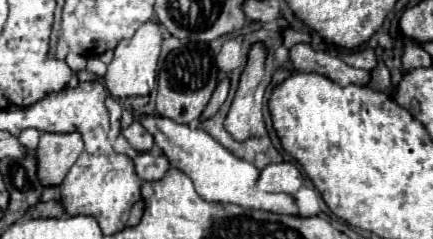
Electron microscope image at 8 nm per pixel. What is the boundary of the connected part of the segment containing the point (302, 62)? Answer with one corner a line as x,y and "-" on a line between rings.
295,44
291,50
291,62
299,72
313,72
313,74
323,74
325,78
331,78
339,86
349,86
349,84
369,84
371,74
367,70
351,68
347,66
341,58
331,56
327,52
315,52
307,44

